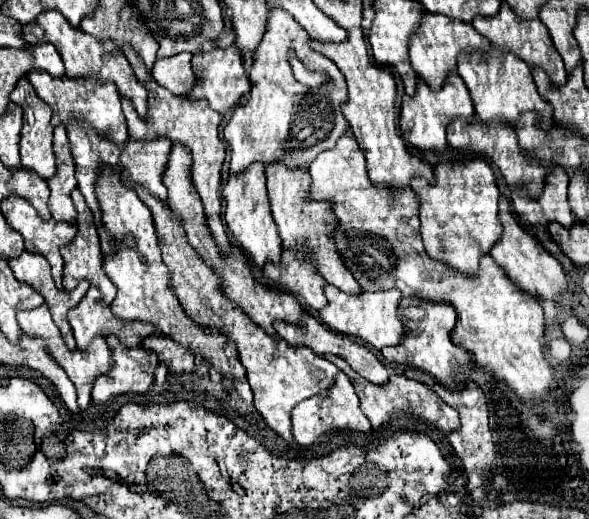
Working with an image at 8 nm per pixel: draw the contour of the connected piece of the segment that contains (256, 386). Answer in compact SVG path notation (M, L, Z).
M137 188L137 196L153 212L163 262L171 270L171 286L183 310L197 324L213 326L229 336L229 340L237 342L241 364L247 370L247 380L255 394L255 408L265 418L269 428L273 428L283 440L295 444L291 434L291 408L297 406L301 400L311 398L313 390L331 388L339 368L325 358L317 358L317 354L313 354L309 348L291 348L283 338L269 338L267 332L263 332L263 328L259 328L235 302L229 302L223 292L219 292L219 276L215 276L211 268L207 268L203 258L191 248L191 244L187 244L183 224L179 224L179 218L175 216L175 212L171 212L167 202L157 200L145 188Z

